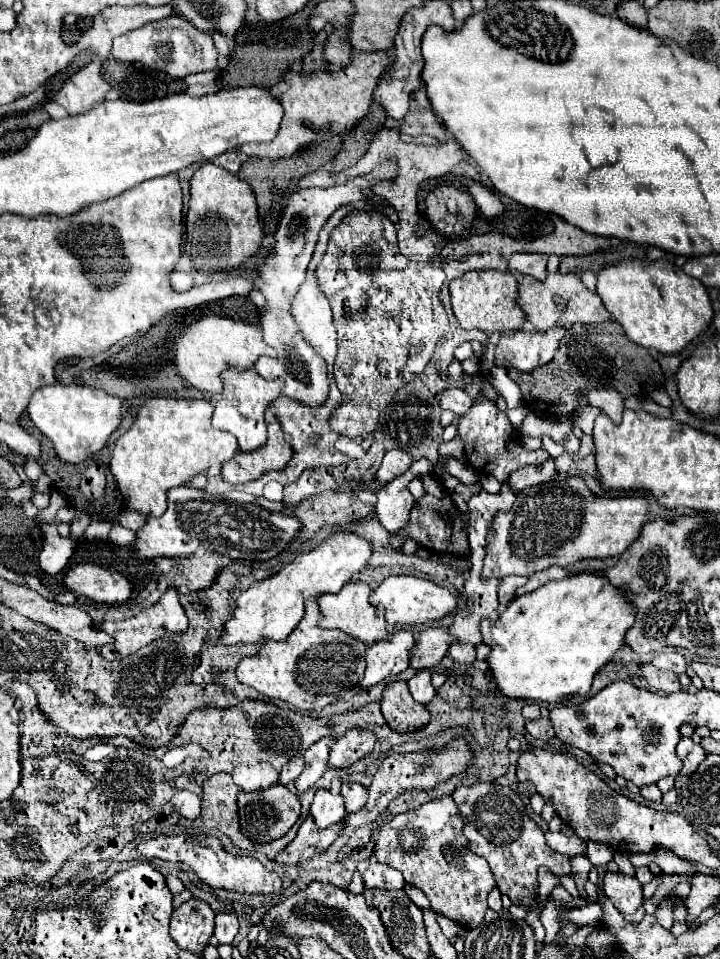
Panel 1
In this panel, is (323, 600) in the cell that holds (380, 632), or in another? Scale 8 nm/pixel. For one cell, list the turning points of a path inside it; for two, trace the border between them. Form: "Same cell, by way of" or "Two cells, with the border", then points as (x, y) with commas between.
Same cell, by way of (366, 633), (345, 616)

